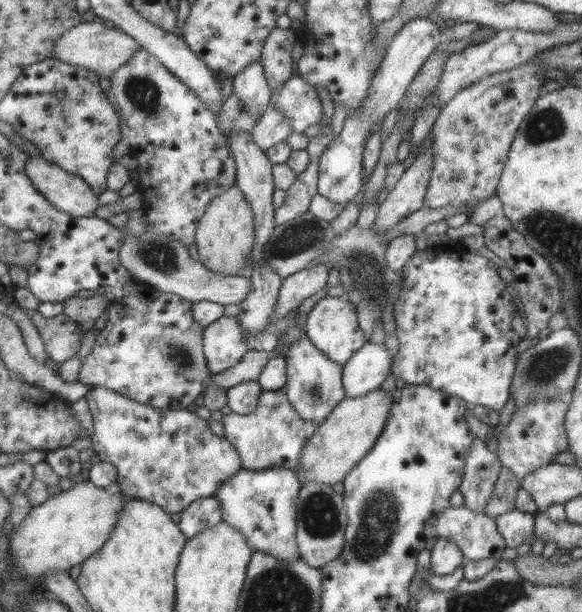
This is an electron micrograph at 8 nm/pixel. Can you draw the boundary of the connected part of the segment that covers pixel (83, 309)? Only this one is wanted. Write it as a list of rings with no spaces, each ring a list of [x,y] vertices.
[[[75,294],[74,297],[65,299],[62,303],[62,313],[80,325],[80,334],[82,336],[89,328],[93,327],[95,319],[106,308],[105,299],[101,295],[81,299]]]

